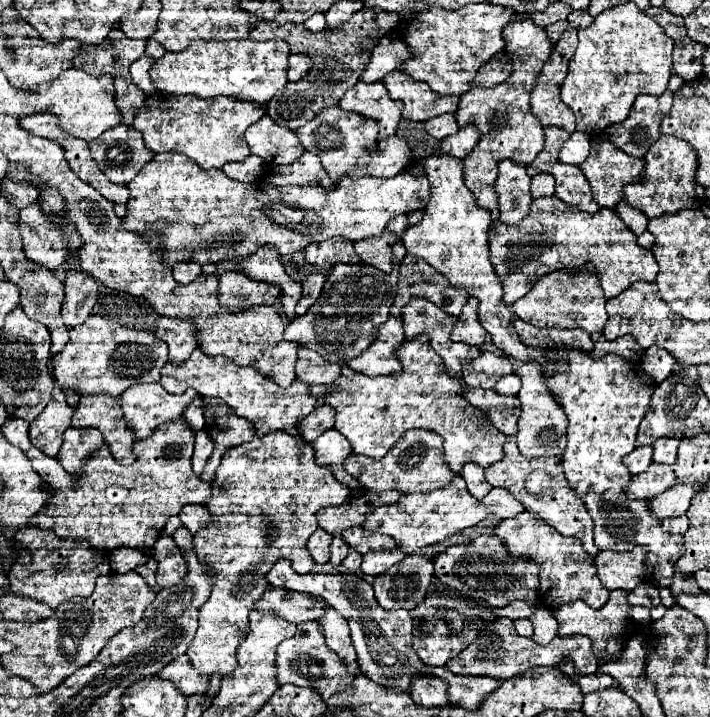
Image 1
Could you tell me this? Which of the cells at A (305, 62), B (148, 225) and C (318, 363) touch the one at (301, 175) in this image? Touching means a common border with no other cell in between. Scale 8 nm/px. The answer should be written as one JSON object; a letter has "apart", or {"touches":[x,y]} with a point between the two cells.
{"A":"apart","B":{"touches":[300,185]},"C":"apart"}

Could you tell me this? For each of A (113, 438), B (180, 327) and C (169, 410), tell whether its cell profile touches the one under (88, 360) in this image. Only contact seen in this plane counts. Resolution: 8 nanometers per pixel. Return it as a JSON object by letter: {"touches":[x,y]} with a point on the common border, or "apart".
{"A":{"touches":[101,392]},"B":{"touches":[164,343]},"C":{"touches":[136,384]}}

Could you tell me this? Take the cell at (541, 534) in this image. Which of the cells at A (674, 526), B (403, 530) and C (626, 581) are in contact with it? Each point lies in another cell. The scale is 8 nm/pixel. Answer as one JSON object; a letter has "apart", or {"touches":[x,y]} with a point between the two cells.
{"A":"apart","B":{"touches":[515,515]},"C":{"touches":[599,577]}}

